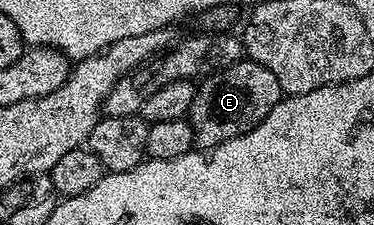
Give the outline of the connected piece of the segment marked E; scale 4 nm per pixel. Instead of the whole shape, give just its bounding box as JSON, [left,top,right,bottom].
[189,61,284,149]

